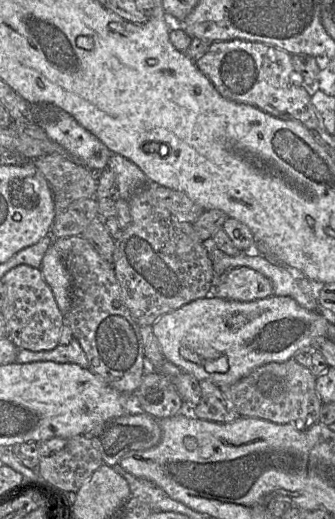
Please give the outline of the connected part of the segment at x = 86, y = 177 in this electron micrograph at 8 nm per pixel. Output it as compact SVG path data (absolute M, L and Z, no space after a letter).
M44 154L32 161L51 188L55 214L76 200L95 198L97 174L81 163L59 154Z

